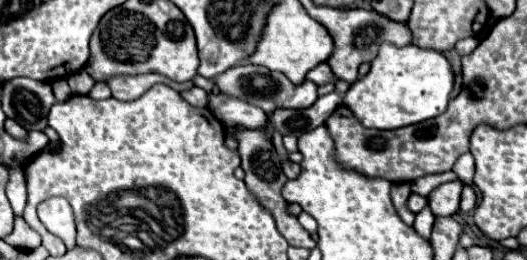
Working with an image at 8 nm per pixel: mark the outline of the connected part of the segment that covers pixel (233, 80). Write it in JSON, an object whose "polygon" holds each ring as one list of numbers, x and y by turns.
{"polygon":[[235,66,229,68,229,72,223,72,215,78,215,84,219,86,221,94,229,94,239,100,249,100,249,104,263,108,263,112,273,112,275,108,309,108,317,100,317,84,311,80,305,80,303,84,295,86,287,76,281,72,271,72,263,66]]}

